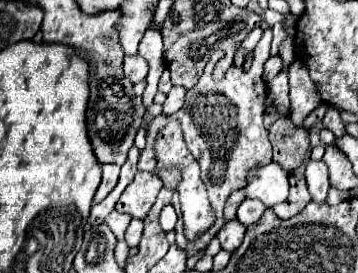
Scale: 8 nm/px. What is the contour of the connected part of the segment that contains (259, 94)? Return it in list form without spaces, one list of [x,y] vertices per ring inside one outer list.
[[[265,30],[263,38],[259,40],[257,48],[253,50],[253,66],[249,70],[233,64],[227,70],[227,76],[219,82],[215,82],[211,78],[213,64],[215,64],[211,58],[207,62],[205,72],[199,78],[197,86],[187,90],[183,108],[171,116],[171,120],[181,122],[185,144],[201,166],[201,180],[207,186],[211,208],[215,212],[215,224],[209,228],[209,232],[205,230],[205,234],[201,234],[195,242],[188,242],[184,234],[177,190],[173,190],[171,204],[175,206],[178,216],[175,226],[175,243],[185,252],[189,252],[189,256],[203,250],[209,244],[209,240],[219,232],[219,228],[225,224],[223,204],[233,190],[239,190],[245,186],[245,176],[247,176],[249,168],[253,168],[255,164],[267,164],[271,160],[271,144],[267,140],[267,128],[263,126],[265,102],[267,102],[267,84],[263,80],[263,66],[271,56],[271,38],[273,38],[271,30]]]

